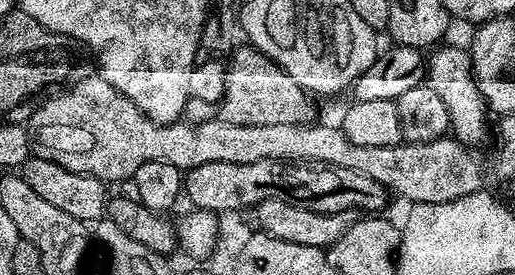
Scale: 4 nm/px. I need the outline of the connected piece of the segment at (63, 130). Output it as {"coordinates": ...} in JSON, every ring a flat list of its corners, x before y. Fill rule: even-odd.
{"coordinates":[[83,76,73,84,48,95,38,105,40,108,32,114,29,123,30,143,34,155,57,162,57,166,65,166,65,170,96,176,104,182,128,180,134,177,137,170,141,170,141,166,145,166,145,162,169,162,169,166,190,170,205,162,244,164,293,160,336,164,357,170,394,195,396,192,404,196,411,204,453,202,484,187,482,162,471,153,474,151,468,145,450,135,420,144,404,142,394,146,353,146,353,142,345,138,342,127,330,128,320,122,289,126,233,126,216,118,158,124,136,104,129,102,125,94,109,86,103,76]]}

